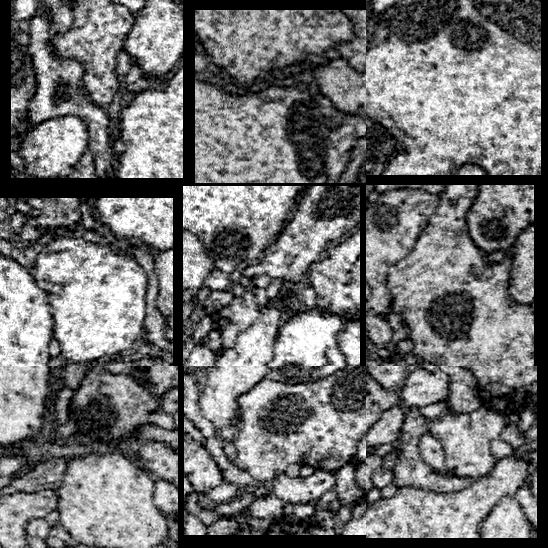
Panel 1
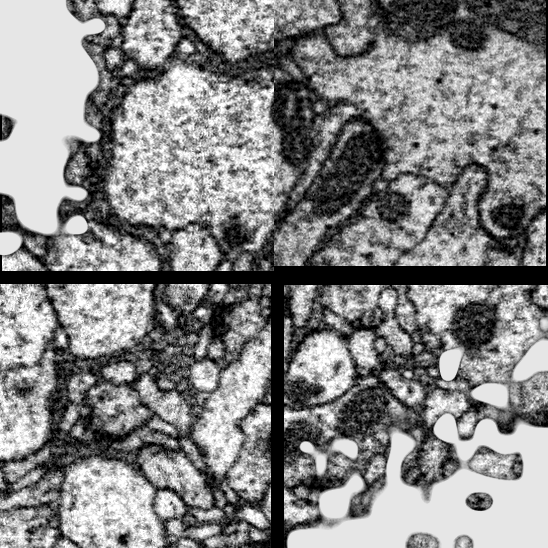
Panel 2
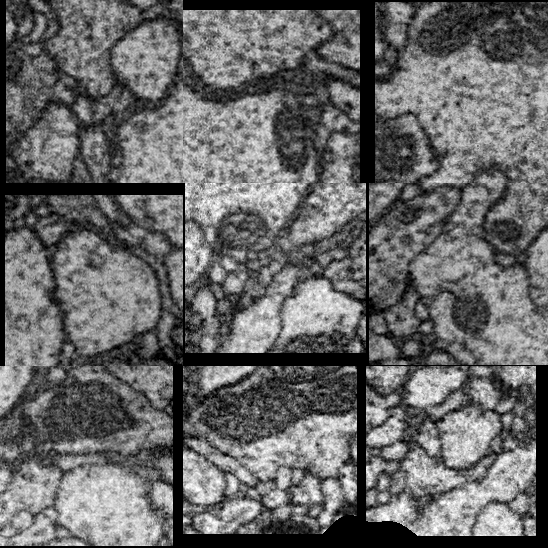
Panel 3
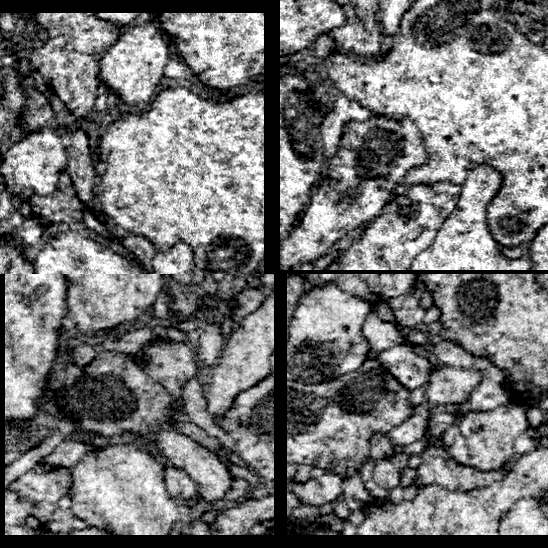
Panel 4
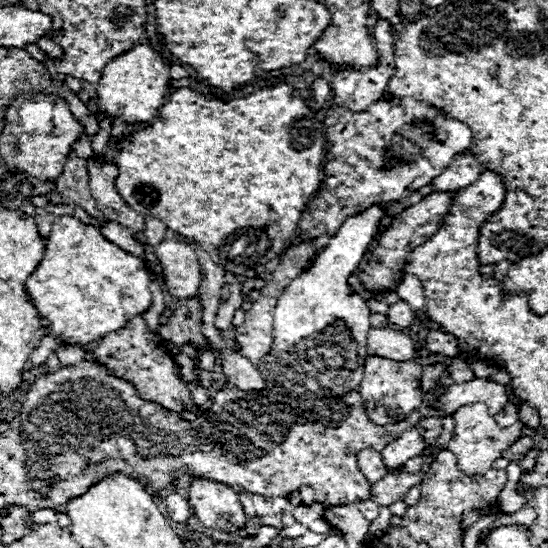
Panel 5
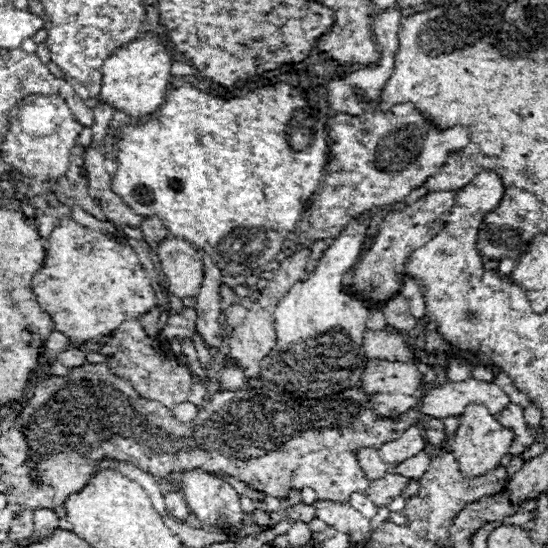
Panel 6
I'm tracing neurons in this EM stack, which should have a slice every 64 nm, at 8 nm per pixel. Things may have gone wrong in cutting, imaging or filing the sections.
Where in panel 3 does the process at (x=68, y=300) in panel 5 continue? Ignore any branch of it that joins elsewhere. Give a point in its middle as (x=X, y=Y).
(x=108, y=297)

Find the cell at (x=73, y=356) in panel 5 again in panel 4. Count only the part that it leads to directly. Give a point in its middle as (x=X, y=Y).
(x=84, y=354)

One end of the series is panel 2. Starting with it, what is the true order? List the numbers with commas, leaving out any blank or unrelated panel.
2, 1, 4, 3, 6, 5

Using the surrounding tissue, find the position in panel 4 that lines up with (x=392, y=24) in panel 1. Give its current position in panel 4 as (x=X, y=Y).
(x=404, y=27)

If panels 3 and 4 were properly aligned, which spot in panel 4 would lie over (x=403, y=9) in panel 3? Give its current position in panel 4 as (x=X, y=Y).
(x=399, y=3)

